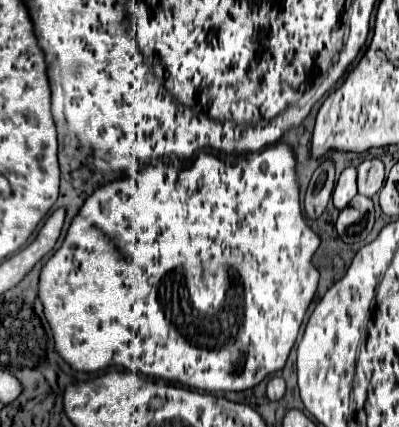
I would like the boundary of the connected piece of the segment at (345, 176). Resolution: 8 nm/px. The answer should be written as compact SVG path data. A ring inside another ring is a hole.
M346 168L336 182L332 202L338 210L342 210L354 196L356 196L356 168Z

